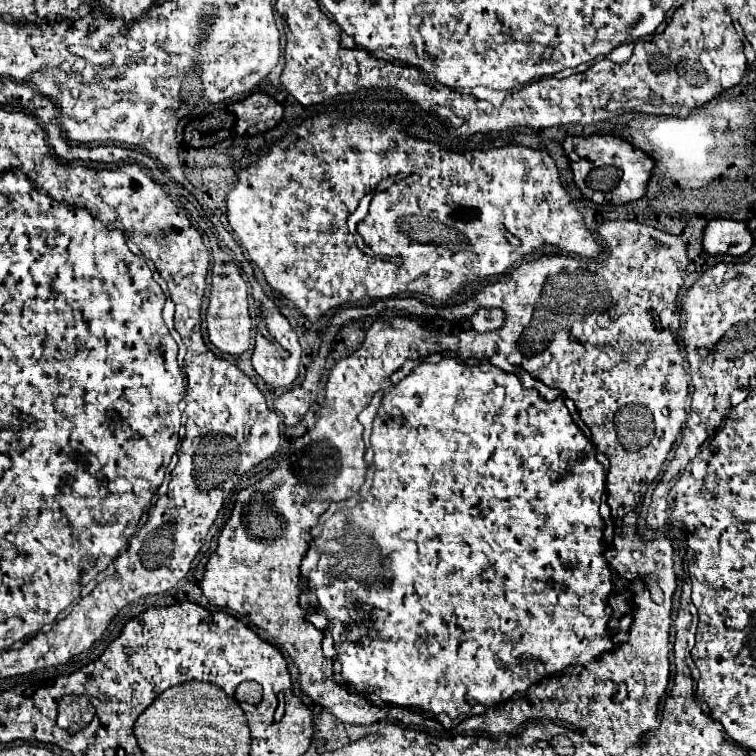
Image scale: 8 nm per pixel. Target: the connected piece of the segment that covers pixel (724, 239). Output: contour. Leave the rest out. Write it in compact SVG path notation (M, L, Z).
M713 219L703 231L703 251L707 255L743 255L751 249L753 237L745 223Z

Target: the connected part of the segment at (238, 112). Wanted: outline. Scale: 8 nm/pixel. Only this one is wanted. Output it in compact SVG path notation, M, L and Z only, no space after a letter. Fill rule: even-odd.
M253 93L245 97L243 101L231 103L227 107L235 117L235 133L237 135L257 135L273 129L281 117L283 117L283 107L269 97L267 93ZM257 115L257 121L255 121Z

